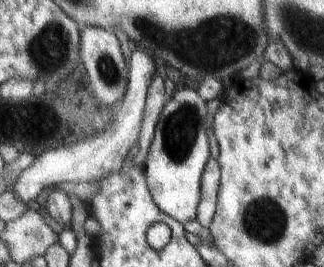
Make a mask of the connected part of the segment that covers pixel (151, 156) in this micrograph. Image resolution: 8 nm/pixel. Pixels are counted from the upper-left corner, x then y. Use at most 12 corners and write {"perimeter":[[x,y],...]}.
{"perimeter":[[196,90],[160,113],[143,165],[154,204],[196,219],[211,157]]}

